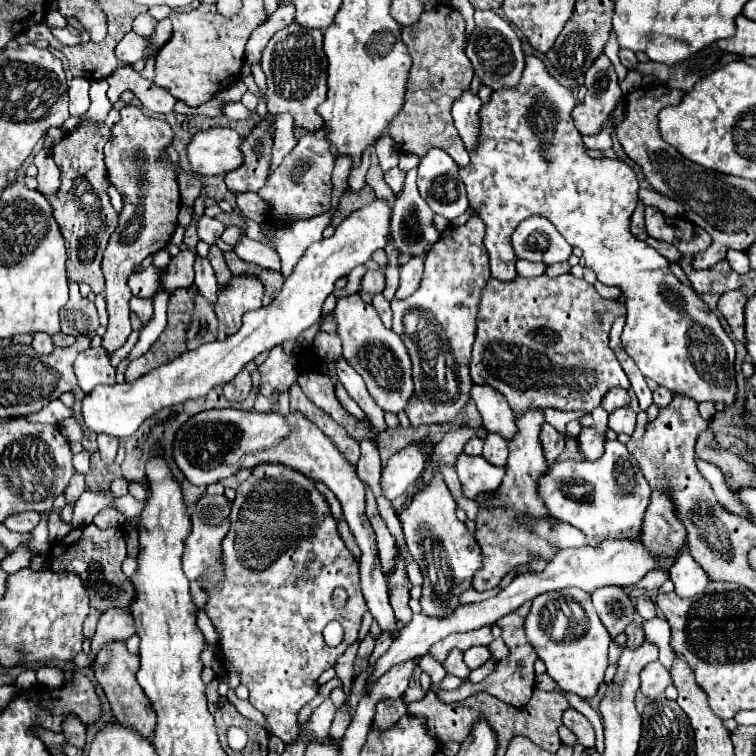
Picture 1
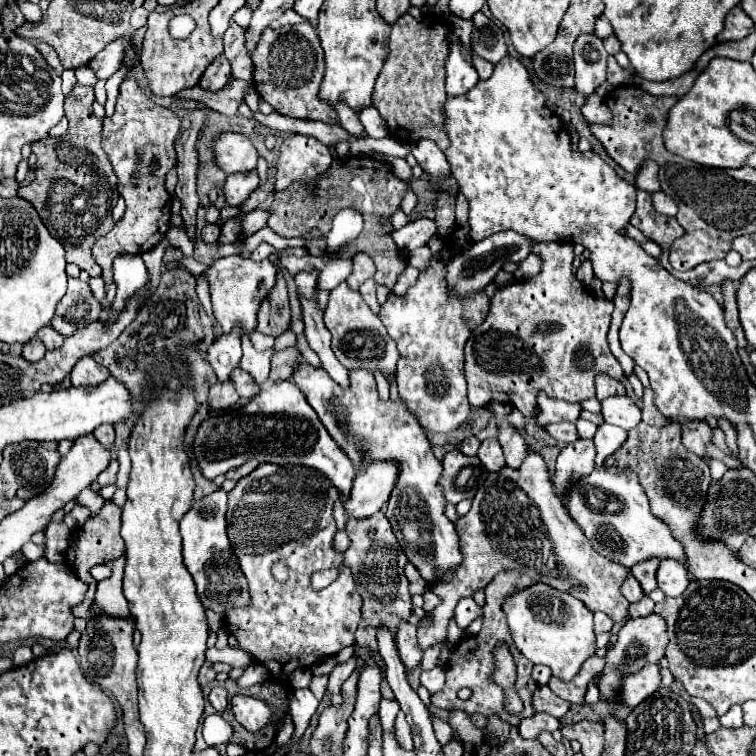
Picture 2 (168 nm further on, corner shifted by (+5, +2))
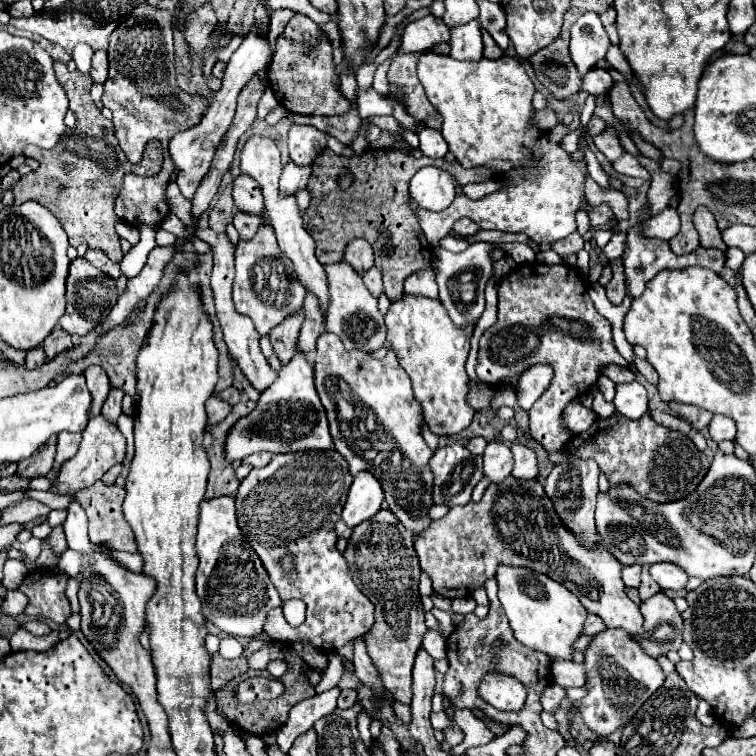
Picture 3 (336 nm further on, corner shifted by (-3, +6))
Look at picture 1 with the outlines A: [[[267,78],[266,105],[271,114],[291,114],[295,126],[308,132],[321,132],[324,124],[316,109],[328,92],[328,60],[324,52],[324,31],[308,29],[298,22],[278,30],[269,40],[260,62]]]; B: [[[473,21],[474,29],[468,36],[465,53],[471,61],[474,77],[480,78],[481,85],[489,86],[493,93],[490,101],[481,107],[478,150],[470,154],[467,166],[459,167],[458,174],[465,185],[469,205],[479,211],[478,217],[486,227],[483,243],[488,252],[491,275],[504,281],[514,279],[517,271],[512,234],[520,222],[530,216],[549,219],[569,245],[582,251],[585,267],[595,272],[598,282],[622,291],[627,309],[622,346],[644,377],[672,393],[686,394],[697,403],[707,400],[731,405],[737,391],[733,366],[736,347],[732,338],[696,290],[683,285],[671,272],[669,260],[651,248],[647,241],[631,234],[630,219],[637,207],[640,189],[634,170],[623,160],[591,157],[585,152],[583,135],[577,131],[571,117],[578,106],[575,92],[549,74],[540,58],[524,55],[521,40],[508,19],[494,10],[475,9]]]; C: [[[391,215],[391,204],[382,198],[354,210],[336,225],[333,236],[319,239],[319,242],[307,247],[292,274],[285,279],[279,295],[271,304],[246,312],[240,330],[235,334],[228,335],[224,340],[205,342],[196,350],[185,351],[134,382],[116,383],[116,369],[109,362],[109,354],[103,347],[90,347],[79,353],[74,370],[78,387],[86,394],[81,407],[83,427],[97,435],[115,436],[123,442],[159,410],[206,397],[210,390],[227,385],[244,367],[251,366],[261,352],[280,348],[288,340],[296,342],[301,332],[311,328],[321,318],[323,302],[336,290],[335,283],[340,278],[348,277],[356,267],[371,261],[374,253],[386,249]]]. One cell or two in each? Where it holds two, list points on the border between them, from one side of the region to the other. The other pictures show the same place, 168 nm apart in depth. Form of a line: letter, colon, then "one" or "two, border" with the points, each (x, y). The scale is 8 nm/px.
A: one
B: two, border (526, 56), (518, 83), (513, 88), (499, 89), (493, 93)
C: two, border (116, 383), (97, 385), (86, 394)

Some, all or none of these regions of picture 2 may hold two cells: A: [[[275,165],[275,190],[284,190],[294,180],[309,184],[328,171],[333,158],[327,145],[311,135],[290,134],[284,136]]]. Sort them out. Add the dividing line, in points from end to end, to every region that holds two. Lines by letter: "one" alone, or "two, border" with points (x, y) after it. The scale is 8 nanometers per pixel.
A: one

